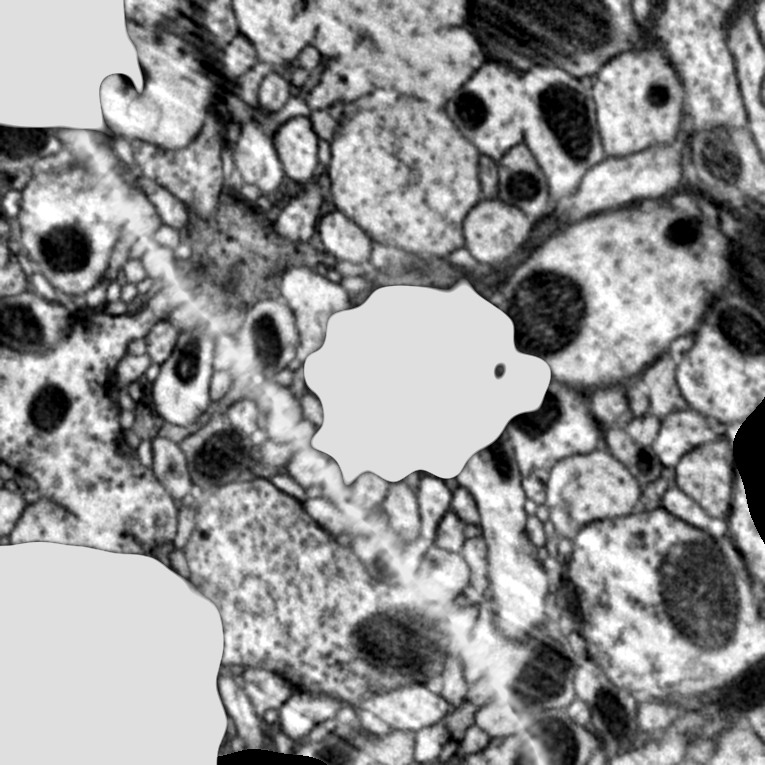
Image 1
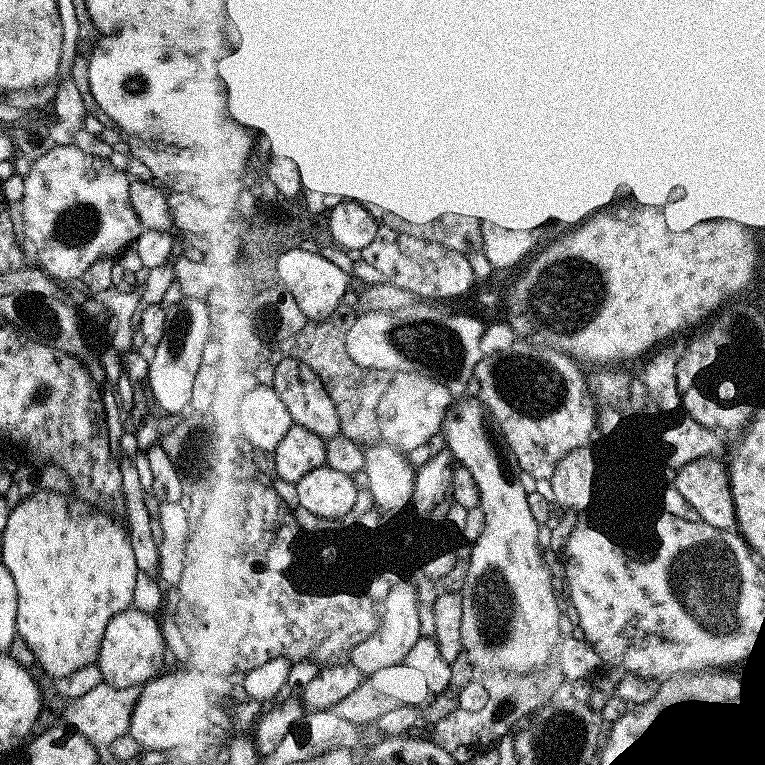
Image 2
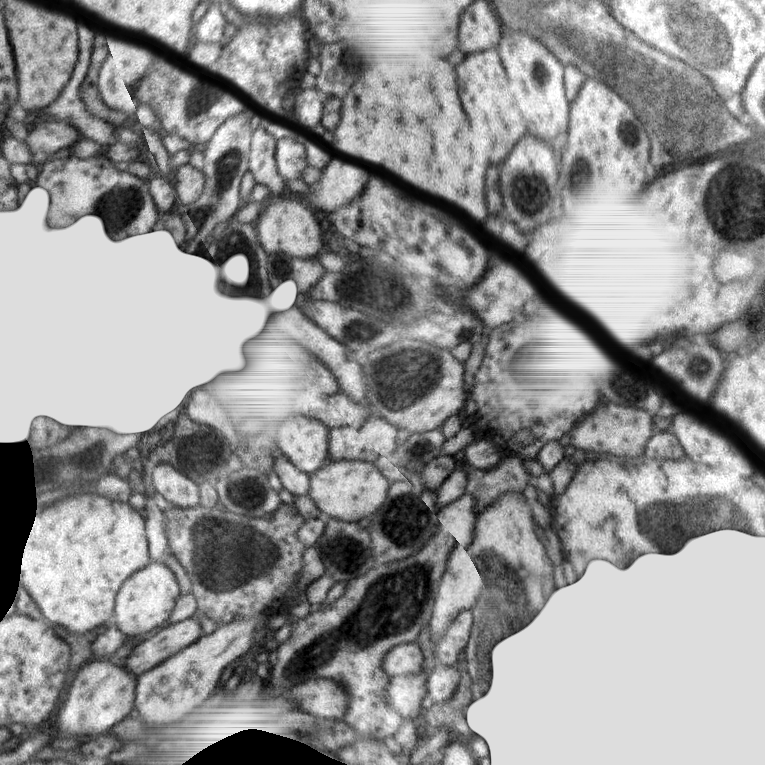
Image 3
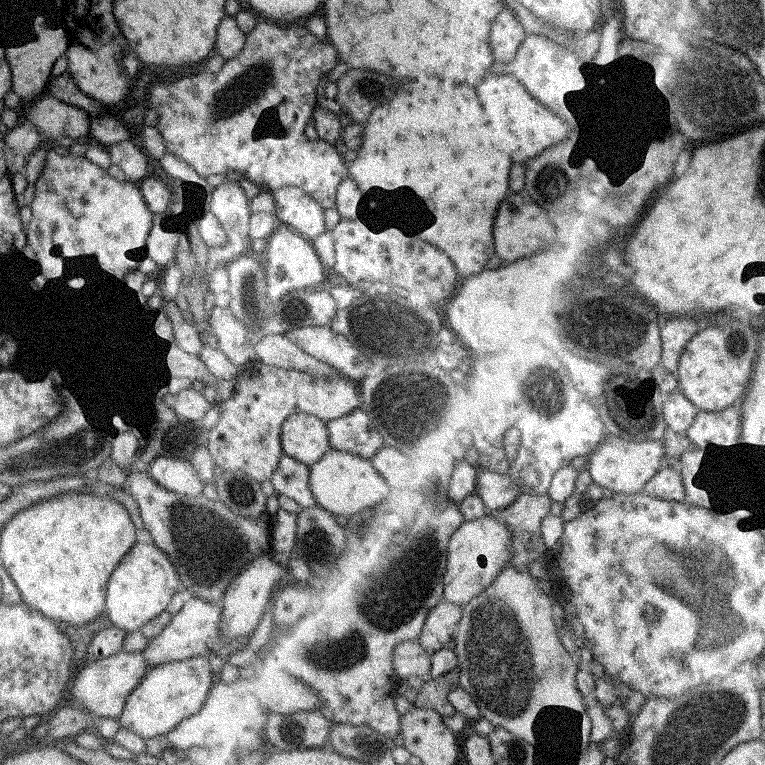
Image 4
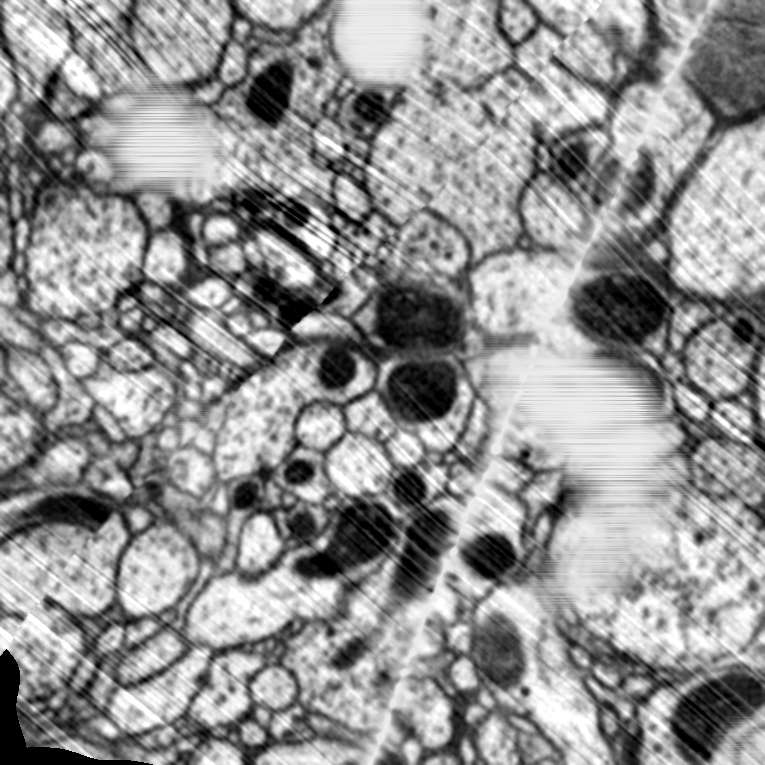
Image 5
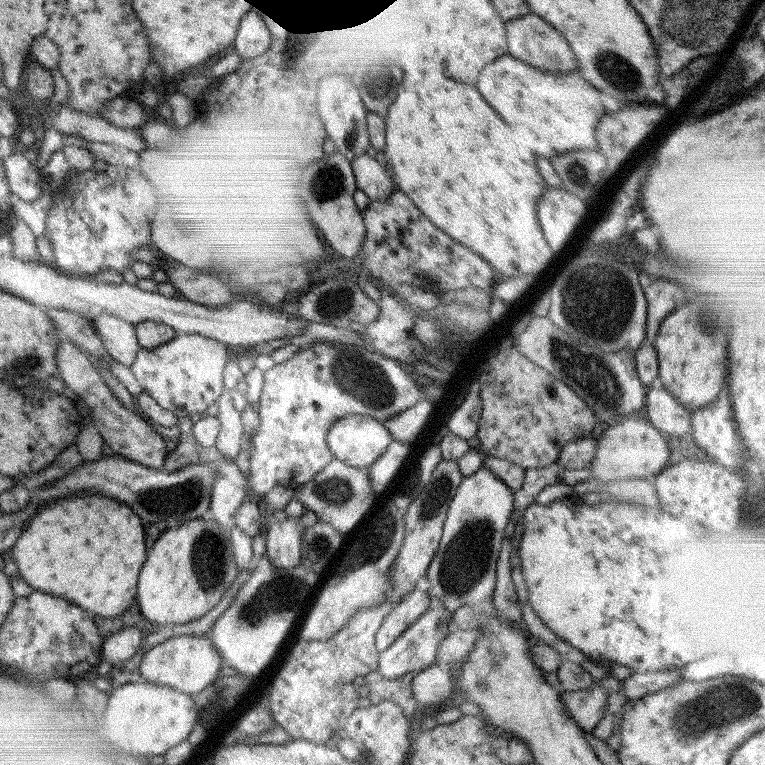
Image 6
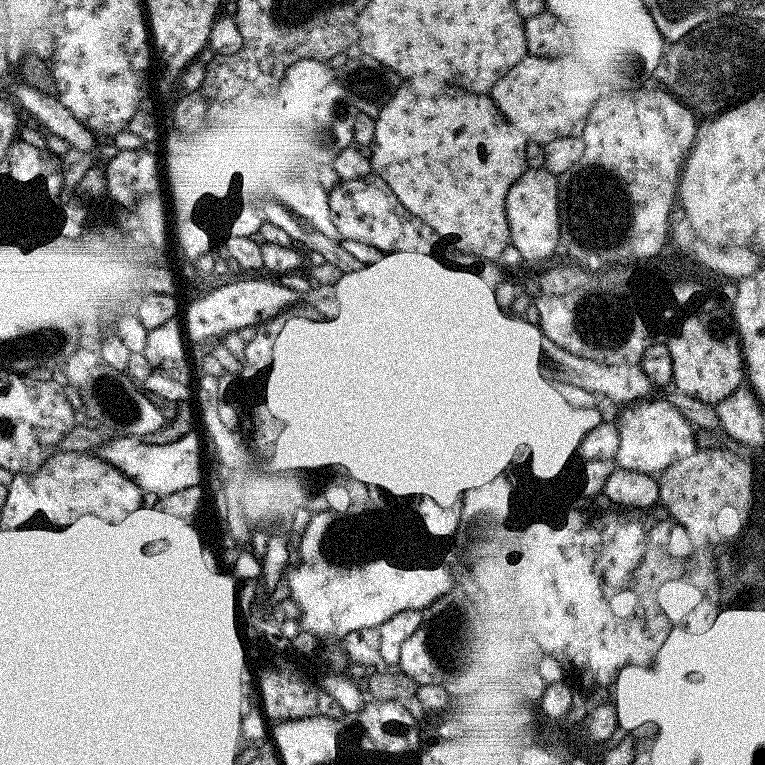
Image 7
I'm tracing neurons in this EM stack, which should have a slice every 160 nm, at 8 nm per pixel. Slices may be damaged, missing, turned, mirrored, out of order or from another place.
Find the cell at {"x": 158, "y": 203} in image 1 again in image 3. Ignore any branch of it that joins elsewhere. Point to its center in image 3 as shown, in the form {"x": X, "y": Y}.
{"x": 189, "y": 182}

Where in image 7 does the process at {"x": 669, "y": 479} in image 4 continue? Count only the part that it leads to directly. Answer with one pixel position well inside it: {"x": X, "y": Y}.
{"x": 629, "y": 489}

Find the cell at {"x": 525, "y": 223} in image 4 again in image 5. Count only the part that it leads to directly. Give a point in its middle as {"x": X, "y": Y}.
{"x": 553, "y": 218}

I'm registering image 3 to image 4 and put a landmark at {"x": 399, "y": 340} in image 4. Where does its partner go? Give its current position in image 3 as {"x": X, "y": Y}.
{"x": 400, "y": 313}

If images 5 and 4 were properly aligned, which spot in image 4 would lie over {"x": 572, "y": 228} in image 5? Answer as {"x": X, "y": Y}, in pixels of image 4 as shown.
{"x": 554, "y": 239}

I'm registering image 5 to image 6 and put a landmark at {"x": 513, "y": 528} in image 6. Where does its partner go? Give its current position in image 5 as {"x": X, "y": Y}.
{"x": 535, "y": 523}

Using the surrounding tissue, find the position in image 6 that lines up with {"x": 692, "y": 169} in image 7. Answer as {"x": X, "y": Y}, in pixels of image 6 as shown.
{"x": 670, "y": 160}

